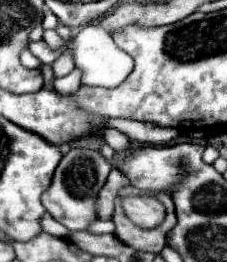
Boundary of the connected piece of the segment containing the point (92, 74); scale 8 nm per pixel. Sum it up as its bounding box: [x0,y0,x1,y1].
[65,22,133,88]

